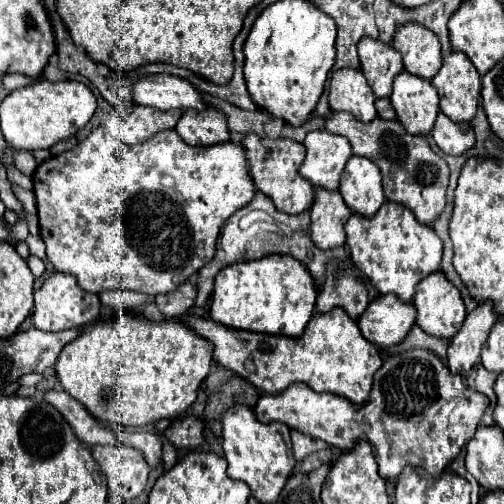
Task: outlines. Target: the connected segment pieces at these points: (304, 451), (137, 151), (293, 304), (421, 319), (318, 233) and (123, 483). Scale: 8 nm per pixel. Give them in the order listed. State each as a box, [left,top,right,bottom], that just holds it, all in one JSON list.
[[290,430,328,462],[32,126,256,296],[210,254,316,336],[414,270,466,338],[310,188,352,250],[92,446,148,498]]

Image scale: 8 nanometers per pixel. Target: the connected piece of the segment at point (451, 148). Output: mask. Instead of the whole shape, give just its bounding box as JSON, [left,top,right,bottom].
[432,112,474,156]

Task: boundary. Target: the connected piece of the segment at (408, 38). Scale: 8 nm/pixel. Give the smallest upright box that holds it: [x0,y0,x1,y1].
[392,24,442,80]

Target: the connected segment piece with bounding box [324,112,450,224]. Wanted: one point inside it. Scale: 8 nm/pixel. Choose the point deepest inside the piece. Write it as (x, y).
(412, 175)

